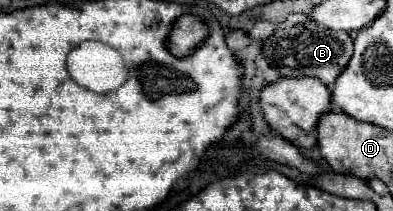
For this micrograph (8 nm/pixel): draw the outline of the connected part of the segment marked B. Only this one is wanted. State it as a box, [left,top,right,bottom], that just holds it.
[263,21,353,85]

